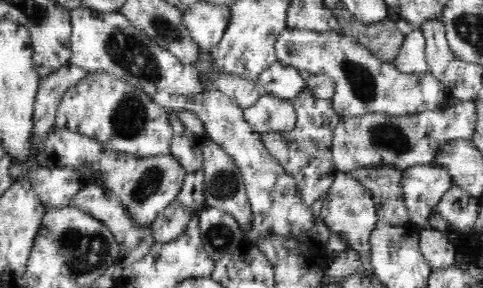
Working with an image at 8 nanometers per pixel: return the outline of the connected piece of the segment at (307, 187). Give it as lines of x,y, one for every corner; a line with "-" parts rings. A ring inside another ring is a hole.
308,92
296,95
292,105
296,112
297,122
293,130
272,132
262,138
262,143
268,153
292,177
299,200
311,208
314,202
322,200
328,194
332,182
339,174
335,168
332,155
333,134
340,122
338,114
332,109
330,99
312,98

